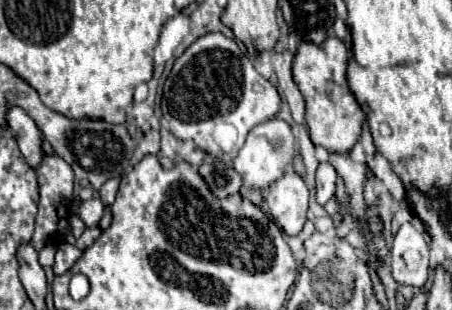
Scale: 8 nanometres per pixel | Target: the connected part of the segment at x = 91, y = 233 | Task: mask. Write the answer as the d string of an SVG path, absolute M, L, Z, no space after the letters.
M99 227L85 229L85 231L83 231L83 235L77 239L75 247L77 247L77 249L81 249L81 251L83 251L83 249L87 249L87 247L89 247L89 245L99 237L99 235L101 235L101 229L99 229Z

